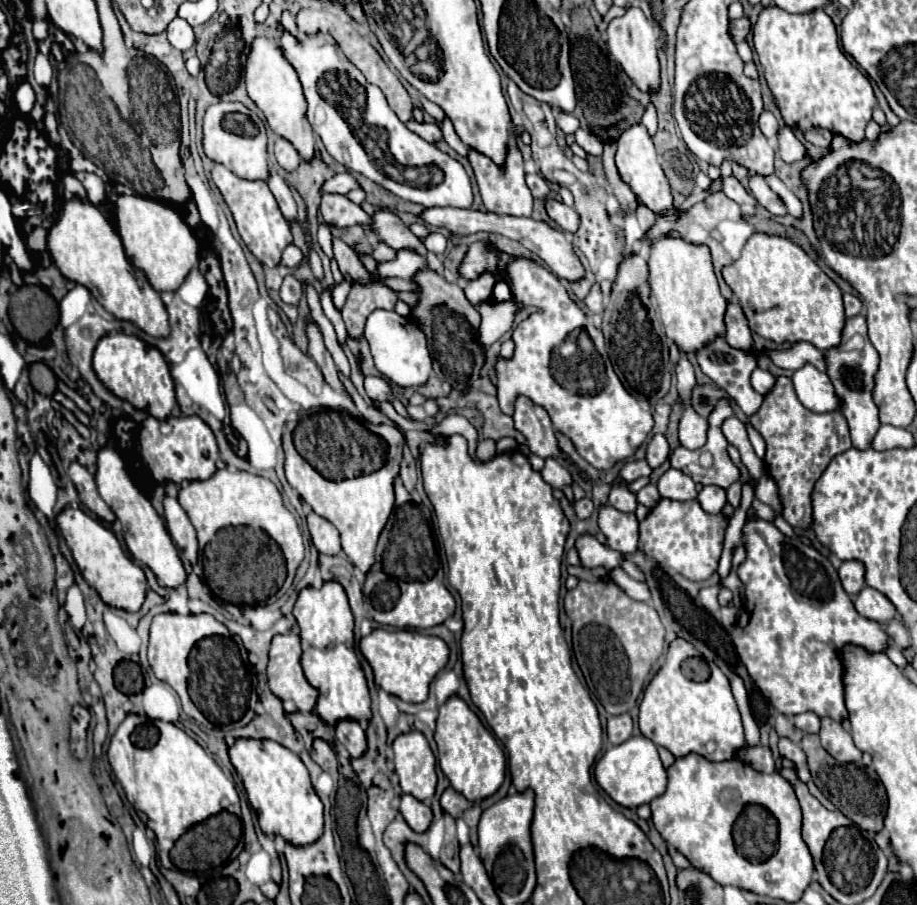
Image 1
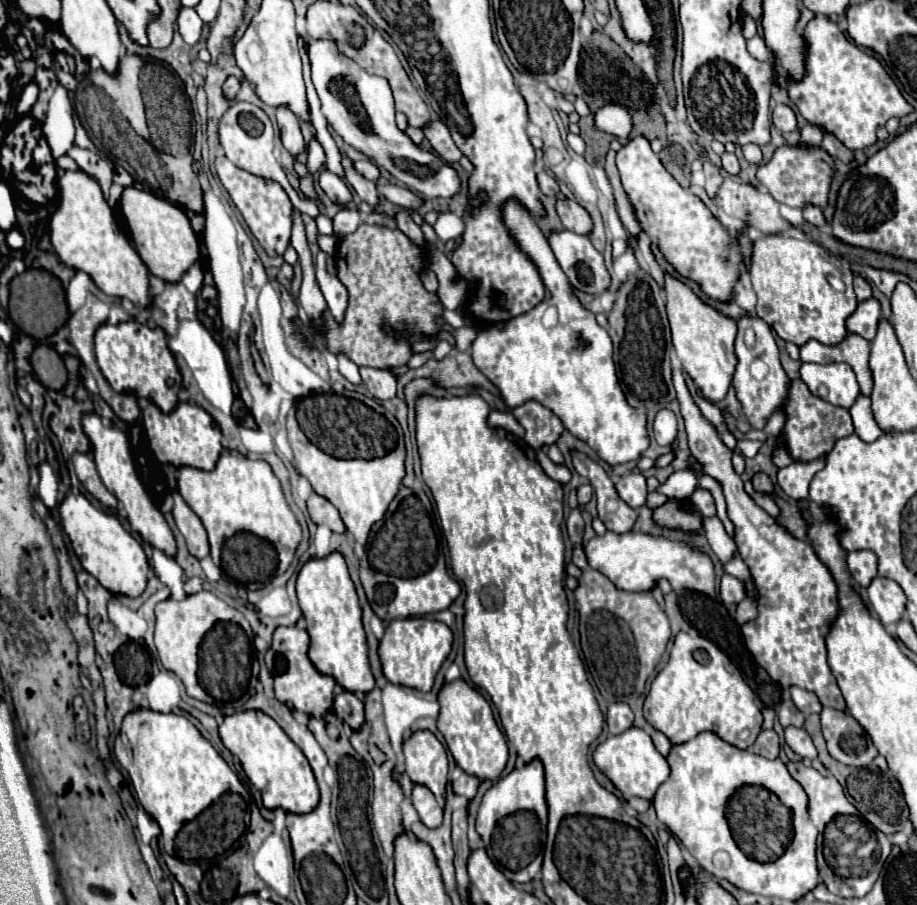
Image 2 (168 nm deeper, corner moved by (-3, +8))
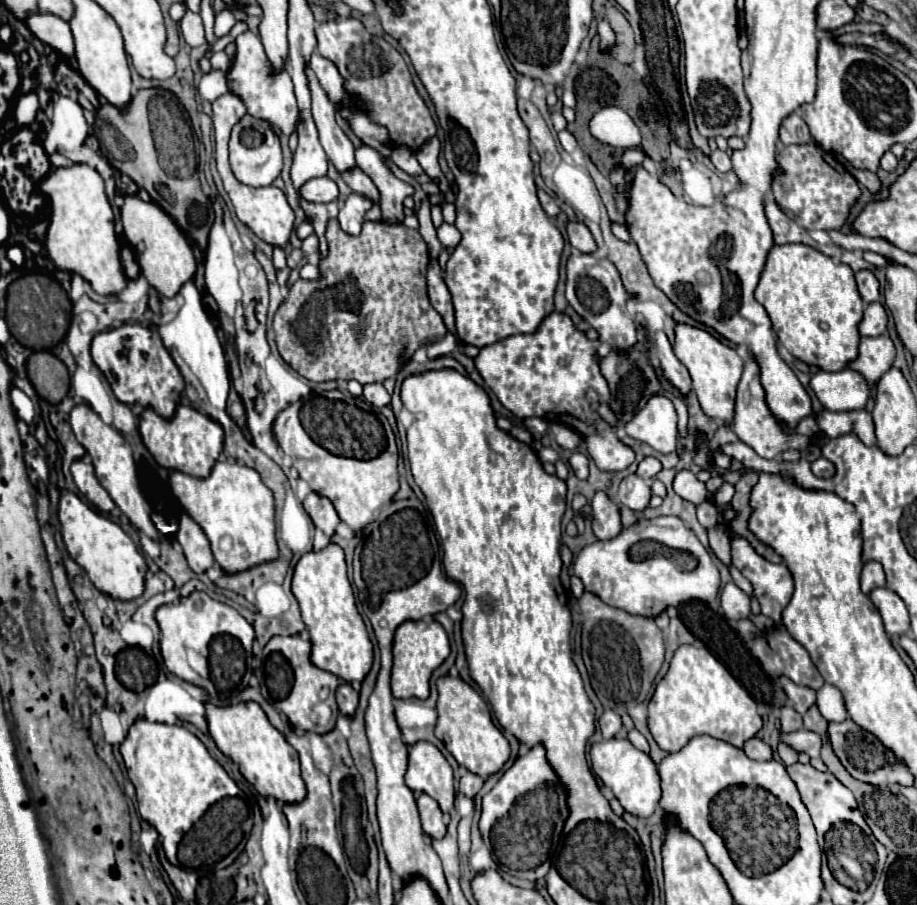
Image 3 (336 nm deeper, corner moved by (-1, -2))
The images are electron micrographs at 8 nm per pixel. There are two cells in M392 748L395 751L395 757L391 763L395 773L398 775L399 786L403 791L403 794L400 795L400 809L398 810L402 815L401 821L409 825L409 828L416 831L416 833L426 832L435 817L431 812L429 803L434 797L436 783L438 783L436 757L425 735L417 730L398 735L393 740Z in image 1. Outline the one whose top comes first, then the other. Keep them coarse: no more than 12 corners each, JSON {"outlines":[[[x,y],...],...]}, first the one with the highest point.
{"outlines":[[[417,730],[393,740],[402,793],[430,803],[437,760]],[[401,794],[401,821],[426,832],[435,817],[429,803]]]}

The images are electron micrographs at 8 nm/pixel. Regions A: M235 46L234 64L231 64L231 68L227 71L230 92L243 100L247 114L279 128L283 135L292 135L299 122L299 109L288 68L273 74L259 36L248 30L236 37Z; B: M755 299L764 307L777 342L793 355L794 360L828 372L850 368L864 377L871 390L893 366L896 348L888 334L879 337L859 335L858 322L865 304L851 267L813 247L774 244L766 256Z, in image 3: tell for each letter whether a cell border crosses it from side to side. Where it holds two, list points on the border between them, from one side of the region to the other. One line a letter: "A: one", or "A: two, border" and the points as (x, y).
A: one
B: two, border (861, 337), (858, 341), (857, 354), (846, 364), (847, 367)

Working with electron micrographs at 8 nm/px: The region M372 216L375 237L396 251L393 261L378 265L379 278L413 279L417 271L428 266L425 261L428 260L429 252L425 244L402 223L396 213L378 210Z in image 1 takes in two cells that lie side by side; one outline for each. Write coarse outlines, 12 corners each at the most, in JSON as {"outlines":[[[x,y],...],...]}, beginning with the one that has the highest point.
{"outlines":[[[378,210],[375,237],[396,252],[429,257],[425,244],[396,213]],[[396,252],[378,265],[379,278],[413,279],[428,257]]]}

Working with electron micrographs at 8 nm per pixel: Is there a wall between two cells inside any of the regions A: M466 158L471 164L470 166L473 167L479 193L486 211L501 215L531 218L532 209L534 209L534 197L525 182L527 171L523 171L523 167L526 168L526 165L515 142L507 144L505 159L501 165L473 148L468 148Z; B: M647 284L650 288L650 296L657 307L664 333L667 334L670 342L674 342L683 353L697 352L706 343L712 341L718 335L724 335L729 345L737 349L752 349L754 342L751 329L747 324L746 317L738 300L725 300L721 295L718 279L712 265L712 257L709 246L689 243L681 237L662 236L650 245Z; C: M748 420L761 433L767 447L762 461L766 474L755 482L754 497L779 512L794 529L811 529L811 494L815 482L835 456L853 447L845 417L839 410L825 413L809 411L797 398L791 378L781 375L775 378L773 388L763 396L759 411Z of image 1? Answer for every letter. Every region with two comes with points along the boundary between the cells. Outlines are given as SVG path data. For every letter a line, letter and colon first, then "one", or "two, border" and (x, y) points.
A: one
B: two, border (728, 300), (723, 314), (724, 334)
C: two, border (765, 474), (776, 486), (777, 499), (781, 505), (780, 512)

